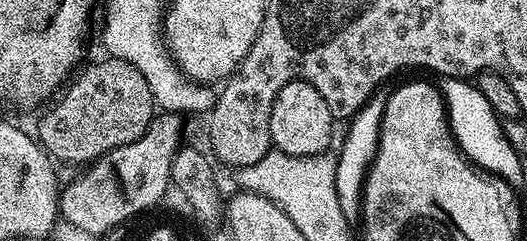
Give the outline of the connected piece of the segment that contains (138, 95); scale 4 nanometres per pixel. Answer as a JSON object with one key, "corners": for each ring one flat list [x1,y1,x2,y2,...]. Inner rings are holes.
{"corners":[[112,56,105,60,79,68,38,121,37,140,55,162,71,161,79,167,93,163,114,148,140,139,156,114,154,96,140,71]]}

